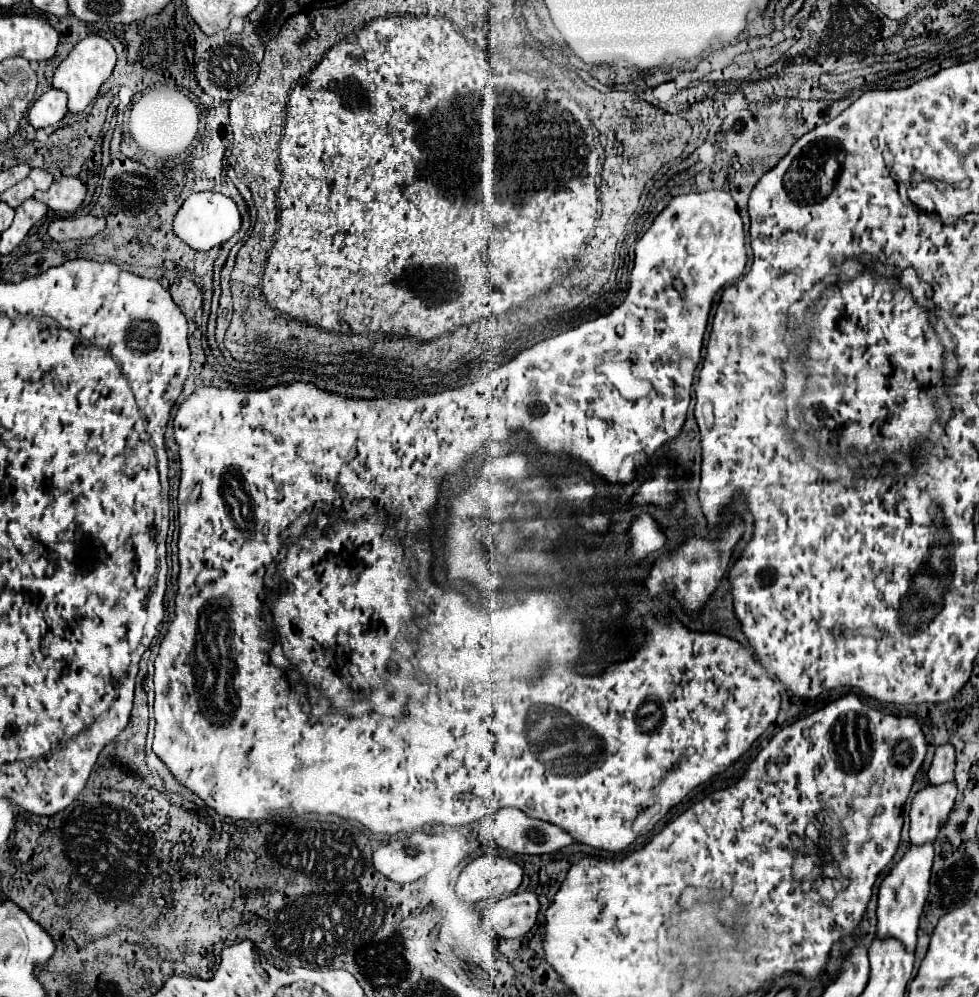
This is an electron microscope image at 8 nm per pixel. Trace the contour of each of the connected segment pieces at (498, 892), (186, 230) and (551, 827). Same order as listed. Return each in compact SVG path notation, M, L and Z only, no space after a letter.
M483 854L469 862L457 880L457 896L465 902L499 900L513 894L523 878L523 868L509 858Z
M217 192L191 194L183 202L183 206L179 208L179 212L175 214L175 220L173 220L175 236L179 240L183 240L189 248L199 250L199 252L207 252L215 246L221 246L233 234L239 232L239 226L241 226L241 214L239 214L235 202L223 194L217 194Z
M501 808L497 814L485 820L485 828L489 830L491 840L495 840L501 848L517 852L517 854L549 854L549 852L557 852L575 842L571 834L567 834L559 826L551 822L543 822L543 820L533 820L515 808Z

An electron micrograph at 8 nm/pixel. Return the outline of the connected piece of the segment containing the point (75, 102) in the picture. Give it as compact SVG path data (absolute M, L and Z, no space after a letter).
M87 36L57 66L57 70L53 74L51 86L55 90L63 90L69 96L67 110L71 114L81 114L91 104L91 100L97 96L101 84L111 76L113 66L115 66L115 60L117 60L115 50L113 50L113 46L105 38L101 38L101 36Z

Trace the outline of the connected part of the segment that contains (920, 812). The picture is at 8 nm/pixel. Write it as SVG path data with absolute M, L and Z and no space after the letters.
M943 782L939 786L927 784L919 790L911 802L911 842L925 844L933 842L939 834L941 824L949 818L955 804L957 786L955 782Z

